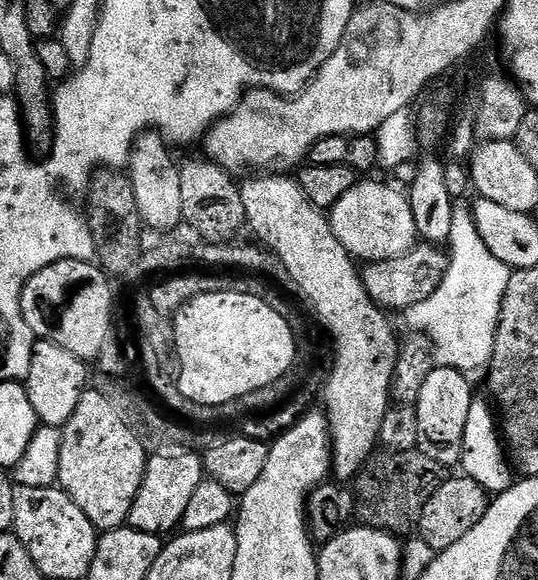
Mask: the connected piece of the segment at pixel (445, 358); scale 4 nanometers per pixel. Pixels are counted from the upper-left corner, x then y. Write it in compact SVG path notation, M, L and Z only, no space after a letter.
M468 208L453 210L447 252L449 267L435 295L404 310L403 317L411 328L417 329L413 331L427 338L433 360L440 368L459 369L469 375L472 369L484 370L493 358L495 335L511 270L487 251L487 243L479 239L479 231L473 225Z

